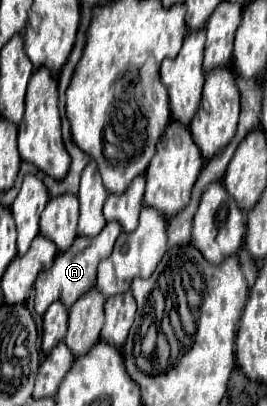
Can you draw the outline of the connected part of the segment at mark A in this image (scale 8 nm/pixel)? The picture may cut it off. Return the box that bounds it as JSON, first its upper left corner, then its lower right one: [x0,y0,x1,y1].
[34,221,122,315]

